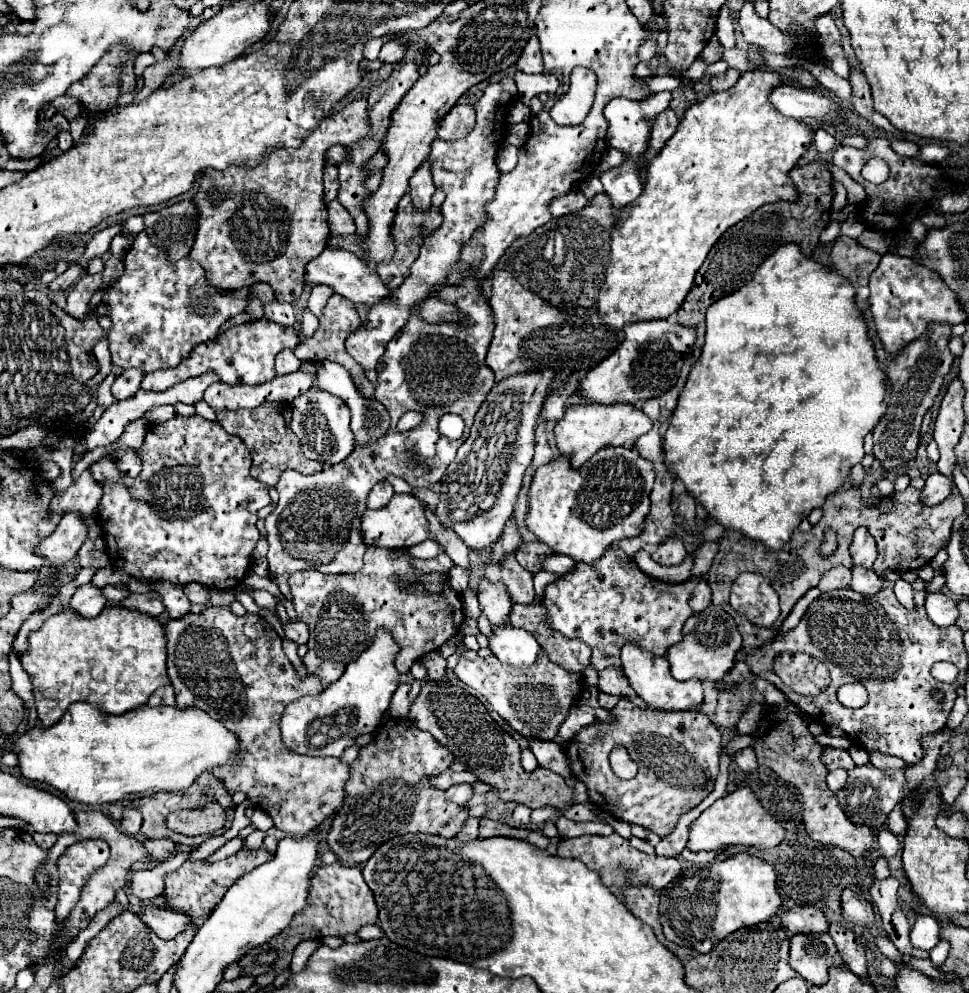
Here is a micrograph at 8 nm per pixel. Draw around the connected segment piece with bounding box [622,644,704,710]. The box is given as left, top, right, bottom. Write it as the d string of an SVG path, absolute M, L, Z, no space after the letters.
M626 644L622 652L622 664L624 664L624 674L630 680L630 686L636 690L636 694L656 710L692 710L702 704L704 692L702 692L702 682L700 680L686 680L678 682L672 678L668 672L668 660L666 656L652 658L646 652L640 652L634 644Z

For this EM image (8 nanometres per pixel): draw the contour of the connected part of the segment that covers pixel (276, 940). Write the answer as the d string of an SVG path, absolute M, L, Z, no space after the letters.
M340 862L334 864L322 864L316 874L312 876L312 892L308 896L308 908L298 914L298 920L294 920L292 926L282 930L278 936L274 936L270 942L252 948L250 954L238 966L246 972L252 972L252 956L256 952L262 952L264 948L276 948L280 952L278 962L272 966L276 974L290 970L290 960L292 960L292 950L300 940L322 940L324 936L346 936L346 934L356 934L362 926L366 924L378 924L378 906L374 900L374 894L370 892L368 884L362 878L362 868L360 866L344 866Z

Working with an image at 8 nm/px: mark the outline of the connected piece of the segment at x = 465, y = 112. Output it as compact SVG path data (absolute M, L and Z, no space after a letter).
M456 104L438 128L440 140L460 140L474 128L474 108L470 104Z

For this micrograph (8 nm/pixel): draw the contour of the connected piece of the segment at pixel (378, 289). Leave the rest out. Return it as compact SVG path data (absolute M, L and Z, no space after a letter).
M326 246L324 252L320 256L316 256L314 260L310 260L304 268L306 268L306 274L304 274L306 282L310 282L310 284L326 284L336 294L352 300L354 304L358 304L358 302L374 304L376 300L382 300L384 296L390 296L390 290L378 278L378 274L372 272L372 268L364 268L364 264L360 264L358 256L352 256L352 252L342 250L342 248Z

